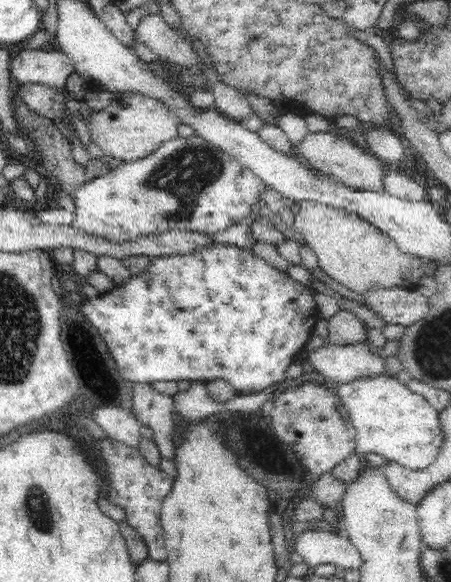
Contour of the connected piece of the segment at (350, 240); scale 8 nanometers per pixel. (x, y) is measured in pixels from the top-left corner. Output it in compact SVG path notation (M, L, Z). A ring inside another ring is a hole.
M313 202L295 204L302 206L294 218L297 237L305 238L301 242L307 242L307 246L317 254L320 269L325 274L353 292L365 296L373 287L411 289L426 275L421 258L404 254L390 236L355 214Z

